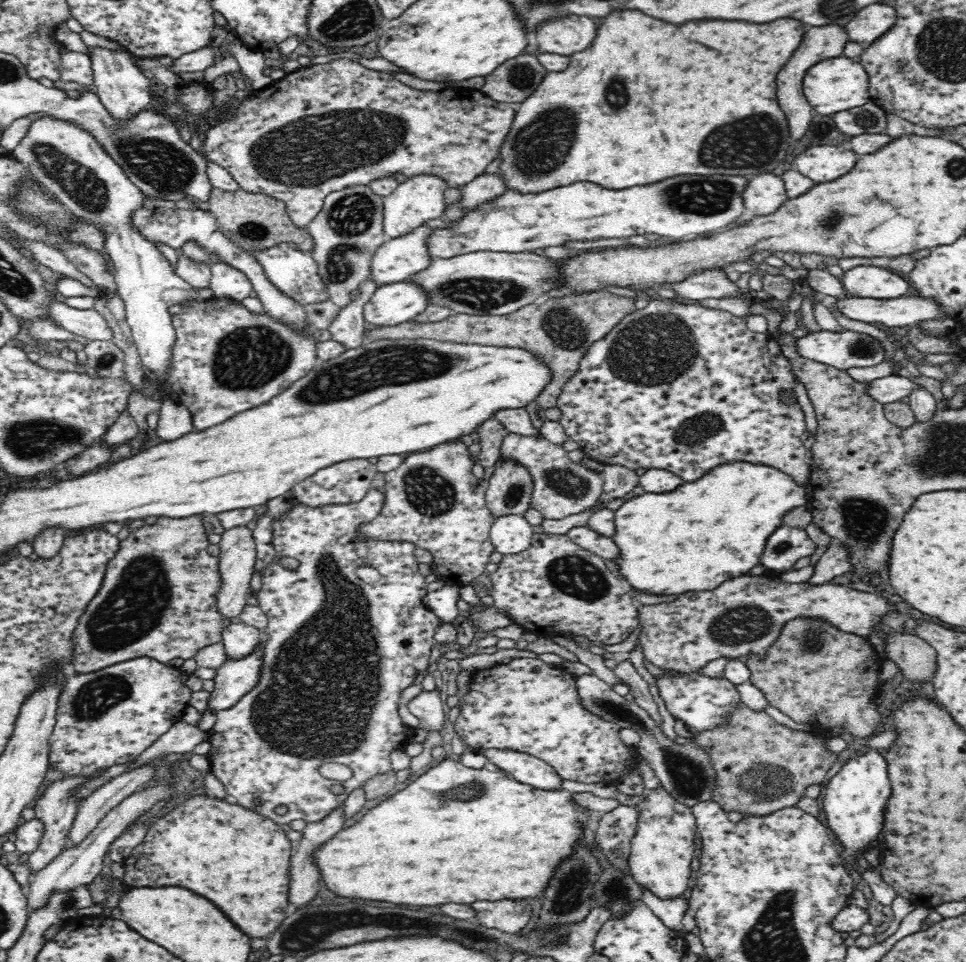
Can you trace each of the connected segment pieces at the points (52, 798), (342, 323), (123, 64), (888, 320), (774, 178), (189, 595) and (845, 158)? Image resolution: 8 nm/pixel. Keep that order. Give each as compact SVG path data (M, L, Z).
M64 776L54 781L46 788L33 807L35 817L44 823L45 831L38 848L28 856L27 865L30 878L35 877L36 873L39 873L47 864L50 864L69 844L69 832L79 807L74 799L70 799L70 794L72 794L72 790L74 790L76 786L80 786L86 779L88 778Z
M369 277L359 286L360 294L352 298L350 304L339 308L336 316L328 326L332 339L342 343L346 349L353 349L366 341L364 326L363 306L371 299L371 296L380 286L373 278Z
M91 47L94 89L101 103L108 109L114 121L132 121L148 108L150 102L150 82L148 75L128 57L126 50L112 50L106 47Z
M846 295L836 306L844 316L868 324L884 324L884 326L915 326L922 320L930 318L946 318L932 301L924 300L916 295L904 295L898 298L877 299L860 298Z
M771 172L752 176L748 188L744 192L744 203L746 203L747 207L745 219L772 214L788 199L781 176Z
M160 518L152 528L148 526L142 526L138 530L130 533L130 536L126 540L119 542L118 550L116 554L108 560L108 564L105 566L104 580L100 590L96 593L96 596L90 600L86 611L80 616L77 628L73 630L72 643L74 654L70 659L69 671L73 671L76 674L92 674L92 672L98 672L124 662L132 658L138 658L148 656L155 658L158 662L167 663L174 658L183 658L188 660L192 658L198 650L221 642L222 632L225 628L224 620L217 612L217 607L213 604L213 595L215 594L217 587L220 586L220 573L218 573L218 557L208 553L207 548L209 545L206 530L202 528L202 518L184 518L184 520L172 520L172 518Z
M814 146L796 158L796 168L815 183L830 182L856 166L858 155L842 146Z

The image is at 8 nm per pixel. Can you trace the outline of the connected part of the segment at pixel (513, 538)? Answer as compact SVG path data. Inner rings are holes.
M504 515L495 518L489 537L500 554L518 554L530 546L534 532L523 515Z

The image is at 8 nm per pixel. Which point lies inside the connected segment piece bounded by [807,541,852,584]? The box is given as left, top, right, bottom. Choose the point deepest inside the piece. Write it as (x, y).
(835, 561)

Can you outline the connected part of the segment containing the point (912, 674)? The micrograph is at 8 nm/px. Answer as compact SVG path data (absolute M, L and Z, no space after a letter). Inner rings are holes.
M888 632L884 636L886 658L901 669L906 683L933 679L936 671L936 650L922 638L902 632Z

